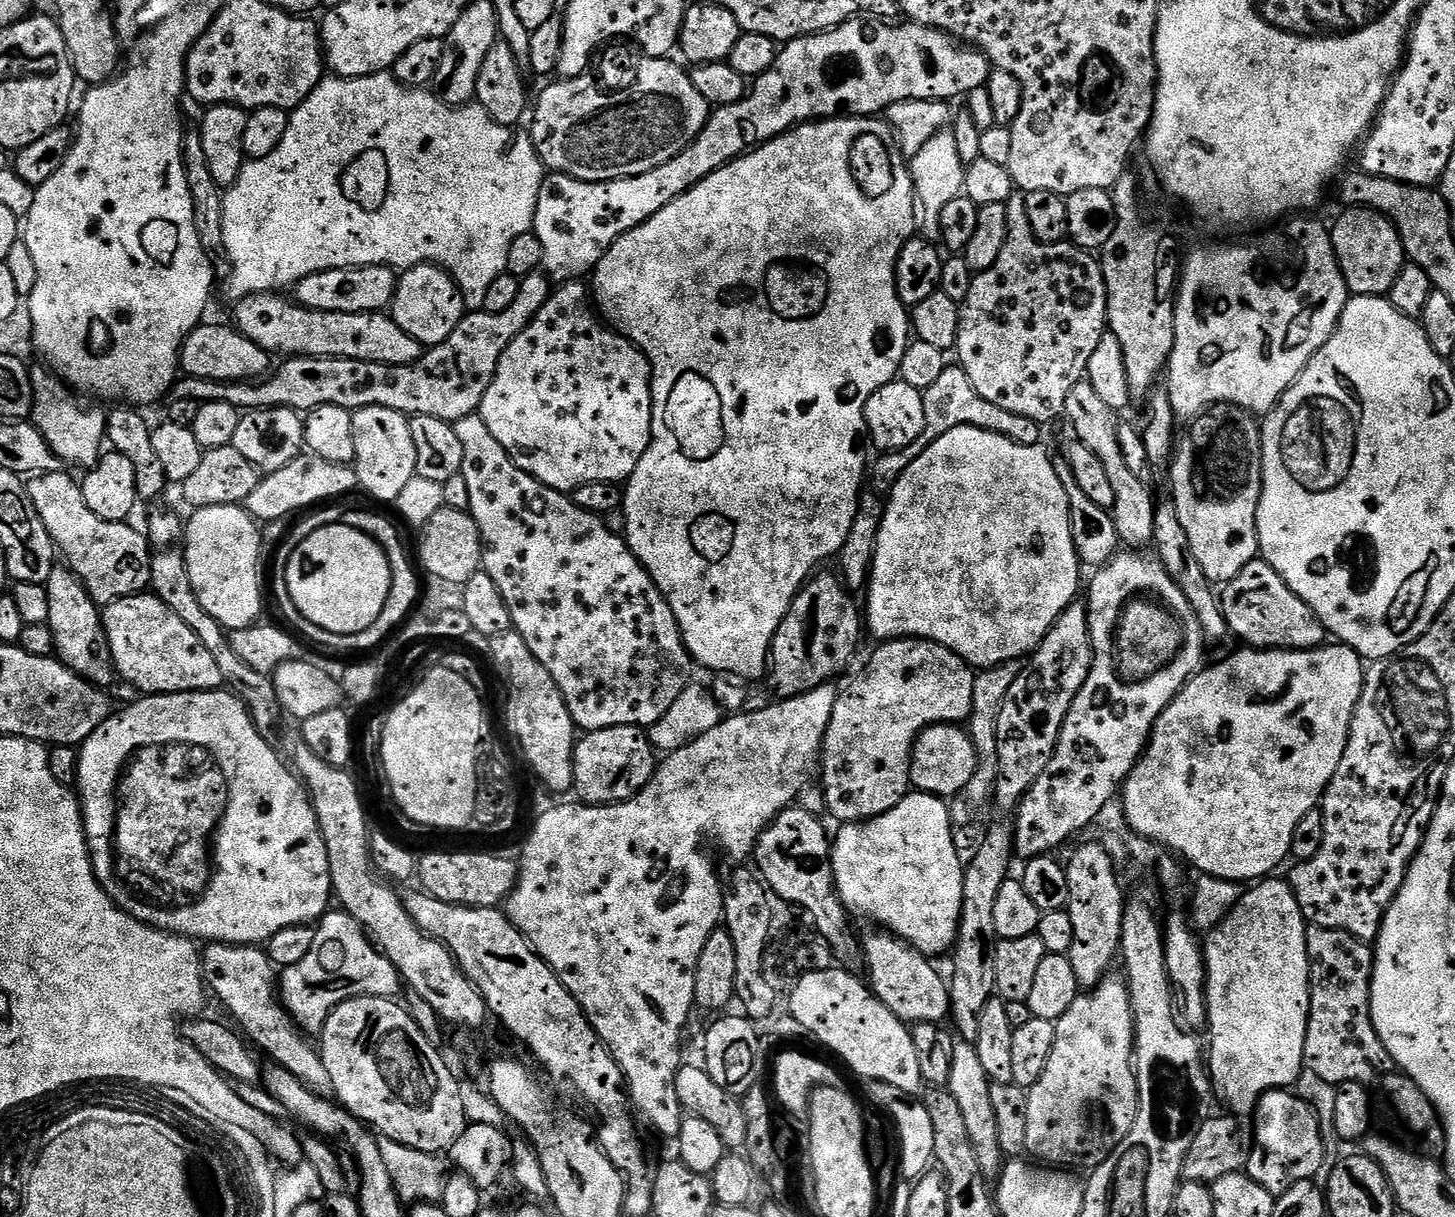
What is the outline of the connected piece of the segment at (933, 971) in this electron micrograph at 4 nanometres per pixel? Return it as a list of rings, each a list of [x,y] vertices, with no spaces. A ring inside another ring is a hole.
[[[887,930],[872,931],[876,932],[866,938],[864,936],[862,945],[867,964],[866,980],[876,997],[909,1026],[947,1021],[952,1010],[949,981],[940,977],[939,970],[932,965],[933,961]]]

